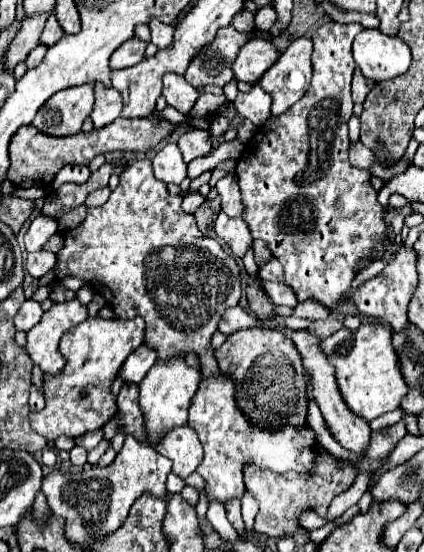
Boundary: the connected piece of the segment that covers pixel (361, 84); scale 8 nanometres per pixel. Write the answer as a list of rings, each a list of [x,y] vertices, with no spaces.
[[[355,69],[353,73],[353,101],[355,103],[363,103],[367,93],[371,91],[373,83],[367,83],[367,79],[363,79],[363,75],[359,75],[359,69]]]

